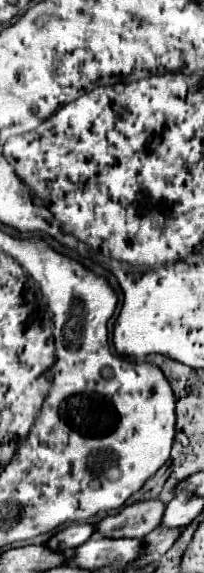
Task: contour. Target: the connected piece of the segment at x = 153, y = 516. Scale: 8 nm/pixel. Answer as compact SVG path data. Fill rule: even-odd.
M158 500L138 502L122 508L114 516L106 516L96 524L96 534L104 538L144 538L150 534L164 514L164 504Z

